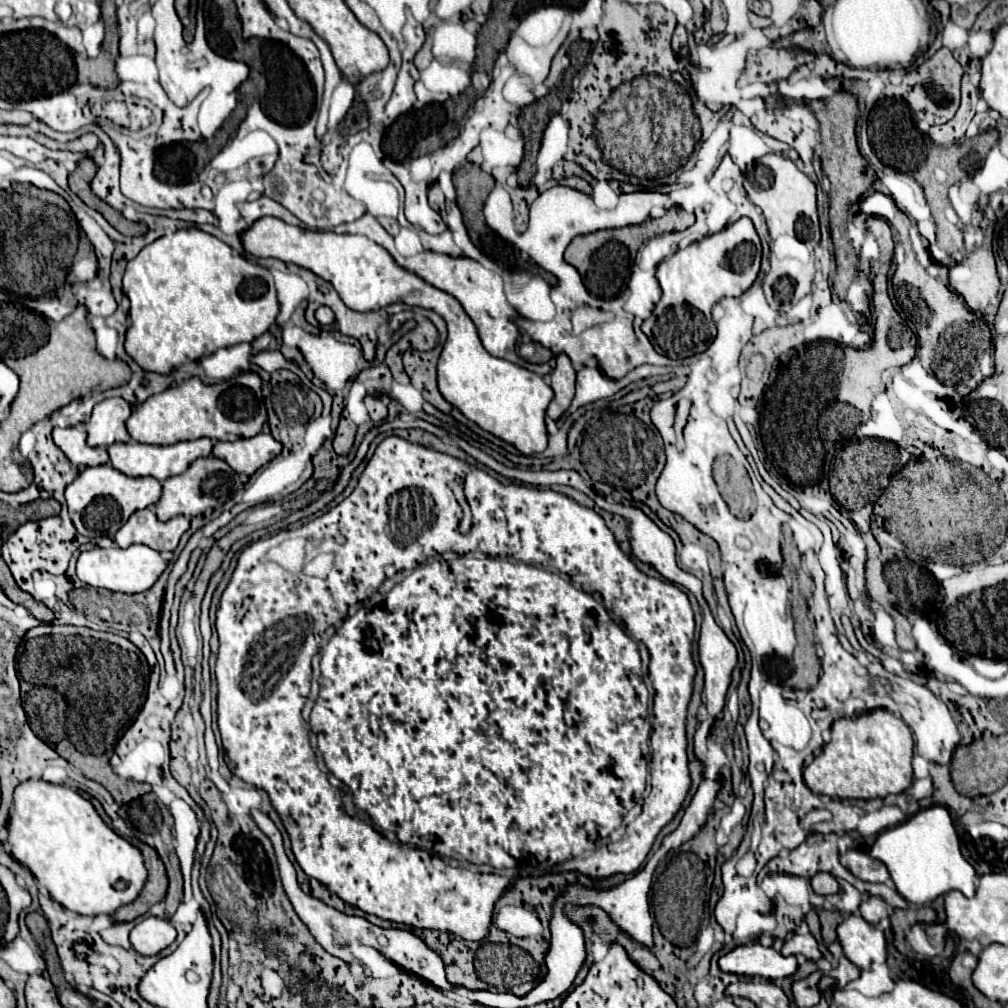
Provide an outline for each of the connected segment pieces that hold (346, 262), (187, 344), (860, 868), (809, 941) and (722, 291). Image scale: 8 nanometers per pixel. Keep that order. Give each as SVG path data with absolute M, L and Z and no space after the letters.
M272 216L254 220L240 234L240 242L252 256L292 262L324 278L336 288L342 302L356 312L380 310L394 302L438 312L448 324L448 340L437 364L437 383L442 396L468 420L476 422L482 430L494 434L496 438L512 444L522 454L534 456L546 448L548 436L544 414L554 396L552 388L538 374L508 360L490 356L478 338L474 322L470 322L470 316L462 310L462 304L452 294L434 288L418 274L398 266L386 248L378 246L366 236L302 230Z
M198 228L166 234L142 248L126 266L122 290L130 300L130 326L126 330L124 348L142 370L156 374L168 374L186 362L216 352L218 348L252 342L274 324L278 314L276 288L270 270L234 254L228 244Z
M848 850L840 856L842 866L846 866L856 878L866 882L886 882L890 878L886 866L880 860L870 858L866 852L860 850Z
M794 934L786 944L784 948L780 950L784 956L790 956L790 954L802 954L806 956L808 960L818 960L820 958L820 950L818 950L818 944L814 940L812 934L806 934L806 936L800 936L800 934Z
M740 218L728 228L724 228L722 232L706 236L704 240L684 250L678 250L674 256L662 260L656 270L656 278L662 288L662 298L654 308L656 324L652 328L652 340L660 348L660 352L672 360L688 358L698 352L704 352L710 346L710 342L716 338L716 326L714 326L714 334L710 332L712 330L712 318L710 318L712 304L716 304L724 296L734 296L734 298L742 296L752 286L760 270L760 254L762 254L760 240L750 218Z

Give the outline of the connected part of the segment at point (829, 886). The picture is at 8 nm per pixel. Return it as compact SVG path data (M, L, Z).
M828 872L816 874L816 876L810 880L810 884L812 884L812 890L814 890L816 894L822 894L822 896L828 896L828 894L836 894L836 892L838 892L838 882L836 882L836 878L834 878L832 874L828 874Z

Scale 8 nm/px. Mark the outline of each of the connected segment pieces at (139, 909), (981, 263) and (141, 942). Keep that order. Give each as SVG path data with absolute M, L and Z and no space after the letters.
M138 844L138 850L142 852L144 856L144 864L146 864L146 870L148 870L148 880L140 892L140 896L128 904L128 906L122 906L114 912L114 918L118 922L126 922L126 920L134 920L142 914L146 914L150 910L152 904L156 902L162 902L164 896L166 896L166 888L168 888L168 878L166 878L166 870L164 870L164 864L160 860L160 856L156 854L154 848L146 846L146 844Z
M986 236L984 244L978 250L974 250L964 262L950 268L950 286L966 300L968 308L978 315L990 302L999 302L1000 280L996 274L996 262L994 262L994 254L992 254L992 238L990 236Z
M148 916L130 932L132 948L142 956L154 956L176 940L176 930L168 920Z

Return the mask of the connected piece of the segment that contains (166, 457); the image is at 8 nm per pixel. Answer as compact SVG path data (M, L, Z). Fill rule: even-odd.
M198 438L194 442L178 442L172 446L152 446L152 444L140 444L140 442L128 442L128 444L112 444L108 448L110 464L126 474L126 476L152 476L156 480L166 480L168 476L182 474L196 458L206 458L212 452L212 440L210 438Z

